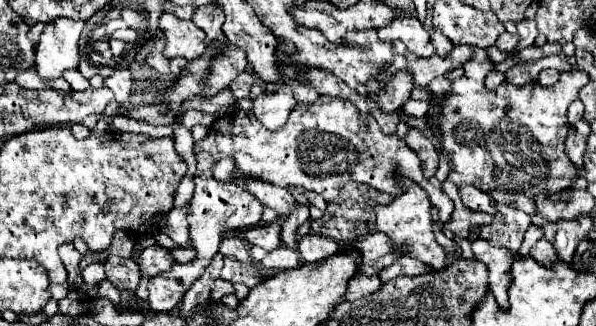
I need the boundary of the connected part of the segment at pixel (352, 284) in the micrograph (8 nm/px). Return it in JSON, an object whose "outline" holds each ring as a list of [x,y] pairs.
{"outline":[[[355,275],[351,281],[349,281],[349,289],[347,289],[347,301],[355,301],[355,299],[361,299],[365,295],[371,295],[375,293],[377,289],[383,287],[383,281],[379,279],[379,275],[371,275],[371,277],[363,277],[363,275]]]}

